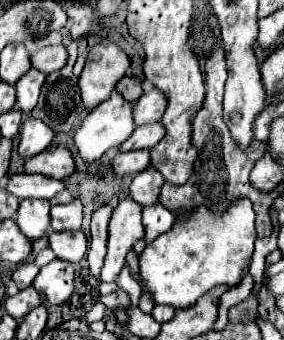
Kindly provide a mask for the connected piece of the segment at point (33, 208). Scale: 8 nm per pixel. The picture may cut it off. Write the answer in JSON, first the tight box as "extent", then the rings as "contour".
{"extent":[17,200,49,240],"contour":[[[23,200],[17,210],[17,224],[29,240],[37,240],[49,232],[49,200]]]}

